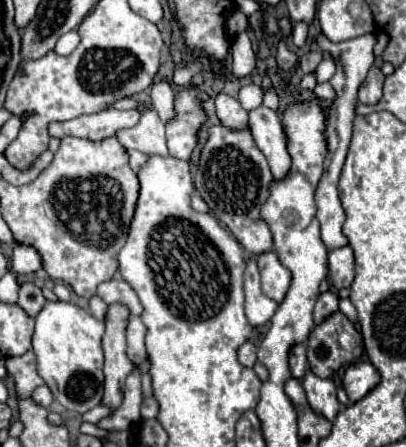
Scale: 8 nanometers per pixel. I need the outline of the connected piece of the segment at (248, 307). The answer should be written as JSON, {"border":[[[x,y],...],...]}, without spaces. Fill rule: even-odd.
{"border":[[[249,259],[245,269],[245,315],[251,327],[265,325],[275,315],[277,303],[261,291],[257,261]]]}

